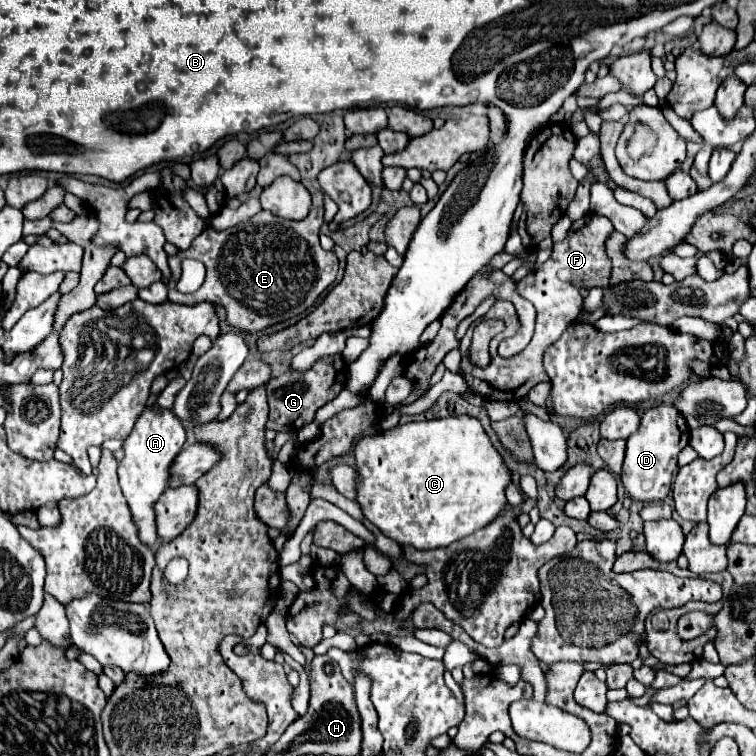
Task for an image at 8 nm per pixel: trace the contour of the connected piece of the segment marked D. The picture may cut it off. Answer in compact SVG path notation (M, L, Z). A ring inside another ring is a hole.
M658 405L654 409L644 411L638 433L628 437L626 459L620 473L620 481L626 489L626 495L632 501L648 503L648 501L664 501L668 497L672 487L672 475L678 469L678 453L688 445L688 435L690 429L678 409Z

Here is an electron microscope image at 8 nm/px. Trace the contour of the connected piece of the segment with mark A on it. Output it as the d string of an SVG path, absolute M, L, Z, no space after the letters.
M150 409L142 411L132 433L124 441L126 455L118 467L120 487L132 511L132 521L138 529L138 537L150 549L154 549L154 541L158 539L154 503L170 485L170 467L178 457L178 453L182 451L184 441L186 441L186 431L172 411L150 411Z

